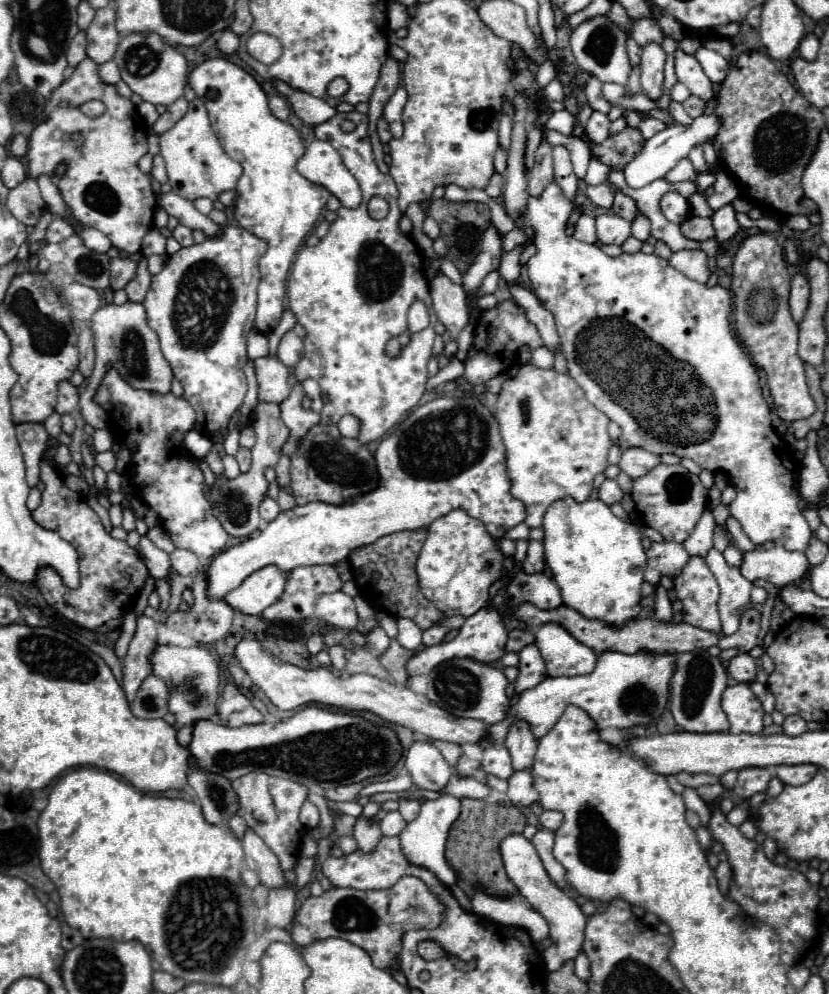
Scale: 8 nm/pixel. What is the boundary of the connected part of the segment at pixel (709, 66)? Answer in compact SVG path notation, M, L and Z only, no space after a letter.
M701 47L701 49L695 53L695 59L701 63L705 75L707 75L713 83L725 81L727 71L729 71L729 61L727 61L723 55L719 55L717 51L711 51L711 49Z

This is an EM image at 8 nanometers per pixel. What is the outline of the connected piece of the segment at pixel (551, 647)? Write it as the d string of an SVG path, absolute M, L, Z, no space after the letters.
M559 623L541 625L535 633L535 645L541 651L549 677L585 675L595 669L597 653L579 643Z

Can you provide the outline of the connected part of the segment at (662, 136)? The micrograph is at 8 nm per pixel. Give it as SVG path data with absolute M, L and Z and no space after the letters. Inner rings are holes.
M701 115L697 119L693 119L693 123L689 127L683 127L683 125L669 125L667 129L659 131L657 135L653 135L651 139L645 141L641 153L637 153L637 157L625 167L625 181L629 187L637 189L637 187L643 187L655 179L661 179L665 177L665 173L669 169L673 169L681 159L687 157L687 153L691 151L693 145L699 145L699 143L707 143L711 141L715 135L717 135L717 129L719 129L719 121L717 121L717 115Z

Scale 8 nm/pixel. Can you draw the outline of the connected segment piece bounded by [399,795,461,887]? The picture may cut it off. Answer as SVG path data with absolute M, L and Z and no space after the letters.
M441 795L435 801L425 801L421 805L419 817L413 819L411 823L407 823L399 835L405 857L409 857L409 861L413 861L413 865L421 865L421 867L427 867L429 871L437 873L437 877L441 877L441 881L445 881L445 885L449 885L449 887L457 881L457 877L455 877L455 871L451 869L451 865L445 861L445 845L447 845L449 829L451 829L453 821L459 817L459 811L461 811L459 799L455 799L451 795Z

